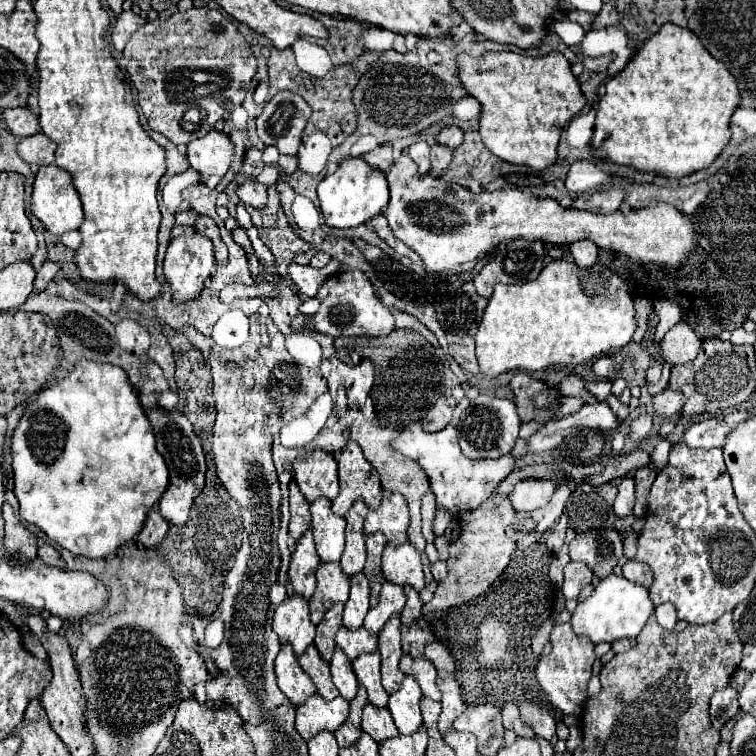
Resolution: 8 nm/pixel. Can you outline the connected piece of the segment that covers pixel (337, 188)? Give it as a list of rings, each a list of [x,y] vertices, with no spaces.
[[[347,158],[343,160],[337,170],[325,176],[317,186],[319,206],[327,226],[333,228],[353,228],[365,224],[373,216],[381,214],[389,202],[389,188],[385,174],[371,168],[363,158]]]

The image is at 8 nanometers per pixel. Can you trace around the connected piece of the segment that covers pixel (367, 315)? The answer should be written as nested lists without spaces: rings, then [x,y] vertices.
[[[361,270],[335,272],[323,282],[317,296],[321,300],[319,312],[315,316],[303,316],[303,314],[295,316],[293,330],[301,330],[305,322],[311,322],[313,328],[335,338],[335,336],[387,336],[395,328],[391,310],[381,304],[381,300],[375,296],[369,278]]]

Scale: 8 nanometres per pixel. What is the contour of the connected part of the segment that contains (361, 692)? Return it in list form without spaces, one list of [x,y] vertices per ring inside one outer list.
[[[359,684],[357,696],[349,702],[349,716],[347,720],[341,724],[341,728],[335,732],[335,738],[339,742],[341,748],[355,744],[355,740],[361,736],[361,710],[367,704],[367,690],[363,688],[363,684]]]

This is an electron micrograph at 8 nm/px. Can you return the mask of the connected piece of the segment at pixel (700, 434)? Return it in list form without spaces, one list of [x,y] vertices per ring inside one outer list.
[[[733,412],[733,414],[723,414],[717,418],[703,420],[703,422],[695,422],[685,430],[683,442],[689,448],[707,448],[707,450],[715,446],[721,448],[725,444],[727,432],[731,432],[731,428],[743,422],[745,418],[749,418],[747,412]]]

